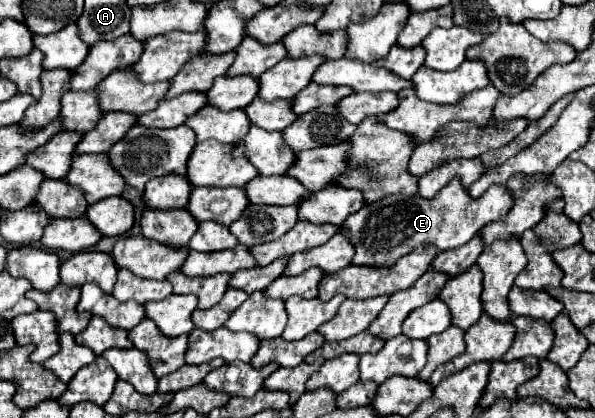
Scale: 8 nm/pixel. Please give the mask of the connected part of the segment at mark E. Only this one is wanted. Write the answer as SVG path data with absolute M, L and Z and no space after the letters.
M450 180L436 198L426 200L418 194L410 196L388 196L374 204L364 206L362 210L350 214L346 222L340 226L348 240L356 248L352 264L356 266L374 266L374 268L388 268L404 254L410 254L416 246L432 244L440 252L458 248L472 240L480 228L490 222L502 220L508 210L512 208L512 198L504 186L492 186L480 198L470 198L468 192L462 188L460 180Z

